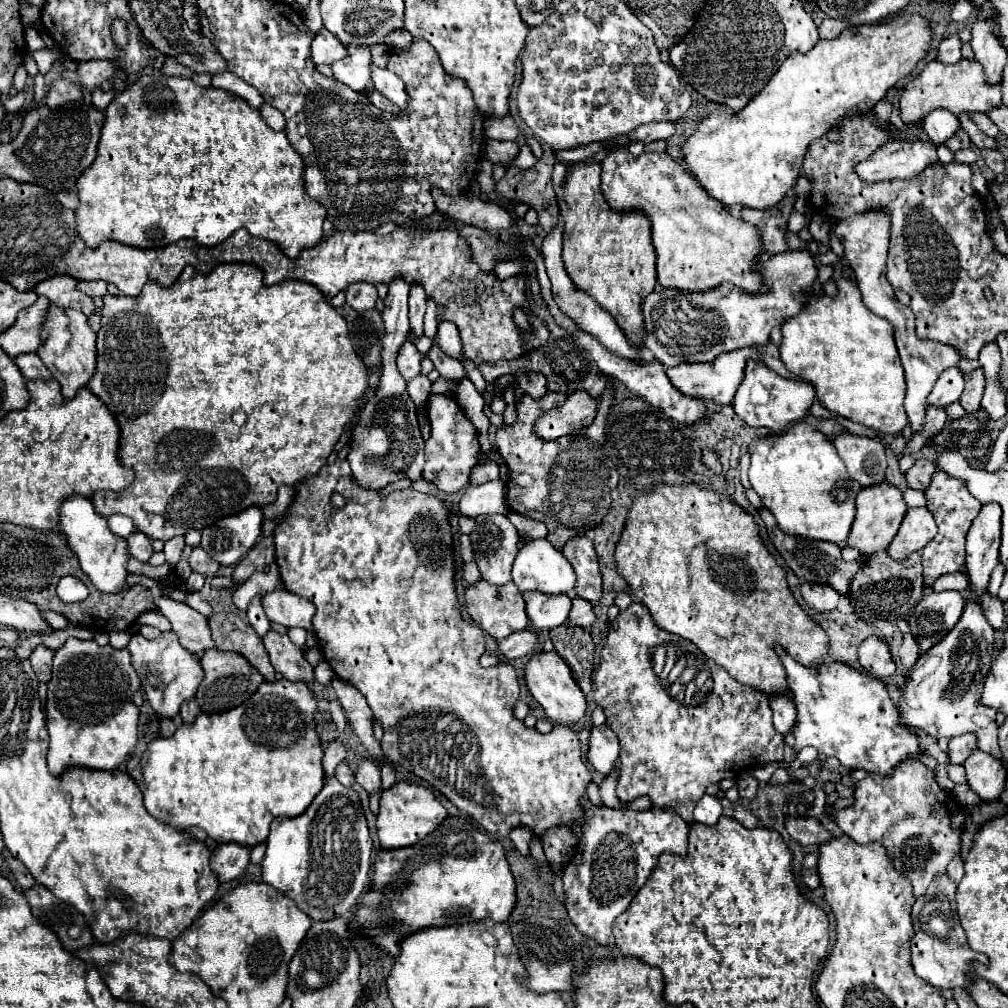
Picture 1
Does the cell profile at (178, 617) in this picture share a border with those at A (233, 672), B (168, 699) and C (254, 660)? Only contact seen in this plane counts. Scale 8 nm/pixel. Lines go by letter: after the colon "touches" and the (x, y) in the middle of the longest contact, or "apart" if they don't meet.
A: touches (207, 649)
B: touches (184, 646)
C: touches (211, 633)

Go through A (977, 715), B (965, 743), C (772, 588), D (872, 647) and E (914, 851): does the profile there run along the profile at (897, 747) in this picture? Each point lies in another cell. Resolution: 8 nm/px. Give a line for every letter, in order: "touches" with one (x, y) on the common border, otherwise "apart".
A: touches (899, 720)
B: apart
C: touches (792, 658)
D: touches (869, 674)
E: touches (879, 774)

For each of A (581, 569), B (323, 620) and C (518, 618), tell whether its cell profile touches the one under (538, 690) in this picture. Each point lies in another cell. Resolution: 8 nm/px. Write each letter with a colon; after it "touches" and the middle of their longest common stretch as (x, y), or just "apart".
A: apart
B: touches (562, 724)
C: apart

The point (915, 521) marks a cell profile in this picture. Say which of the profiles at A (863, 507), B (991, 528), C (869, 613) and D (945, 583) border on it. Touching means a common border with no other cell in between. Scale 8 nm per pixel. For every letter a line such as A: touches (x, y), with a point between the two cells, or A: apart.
A: touches (898, 529)
B: apart
C: touches (900, 559)
D: apart

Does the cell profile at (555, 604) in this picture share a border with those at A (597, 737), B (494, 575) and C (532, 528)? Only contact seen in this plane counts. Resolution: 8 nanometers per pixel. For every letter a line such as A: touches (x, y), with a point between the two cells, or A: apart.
A: apart
B: apart
C: apart

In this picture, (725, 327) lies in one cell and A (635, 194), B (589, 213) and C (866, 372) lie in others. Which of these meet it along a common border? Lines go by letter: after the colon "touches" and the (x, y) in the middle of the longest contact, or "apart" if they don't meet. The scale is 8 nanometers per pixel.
A: touches (723, 282)
B: touches (643, 318)
C: touches (799, 312)

